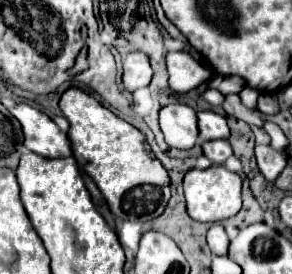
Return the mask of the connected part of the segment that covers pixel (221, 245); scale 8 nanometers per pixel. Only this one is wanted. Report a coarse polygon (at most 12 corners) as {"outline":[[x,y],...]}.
{"outline":[[220,224],[208,230],[208,246],[212,254],[224,256],[228,236]]}

